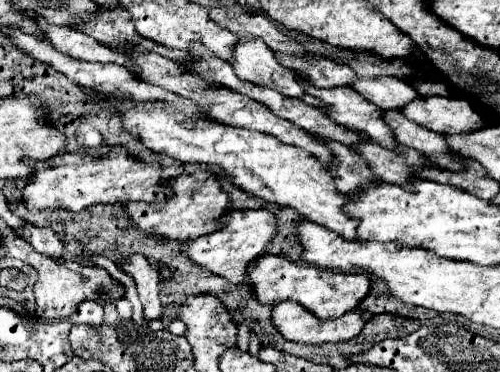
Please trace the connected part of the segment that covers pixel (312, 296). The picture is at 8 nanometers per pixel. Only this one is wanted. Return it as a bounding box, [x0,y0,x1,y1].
[247,255,371,319]

